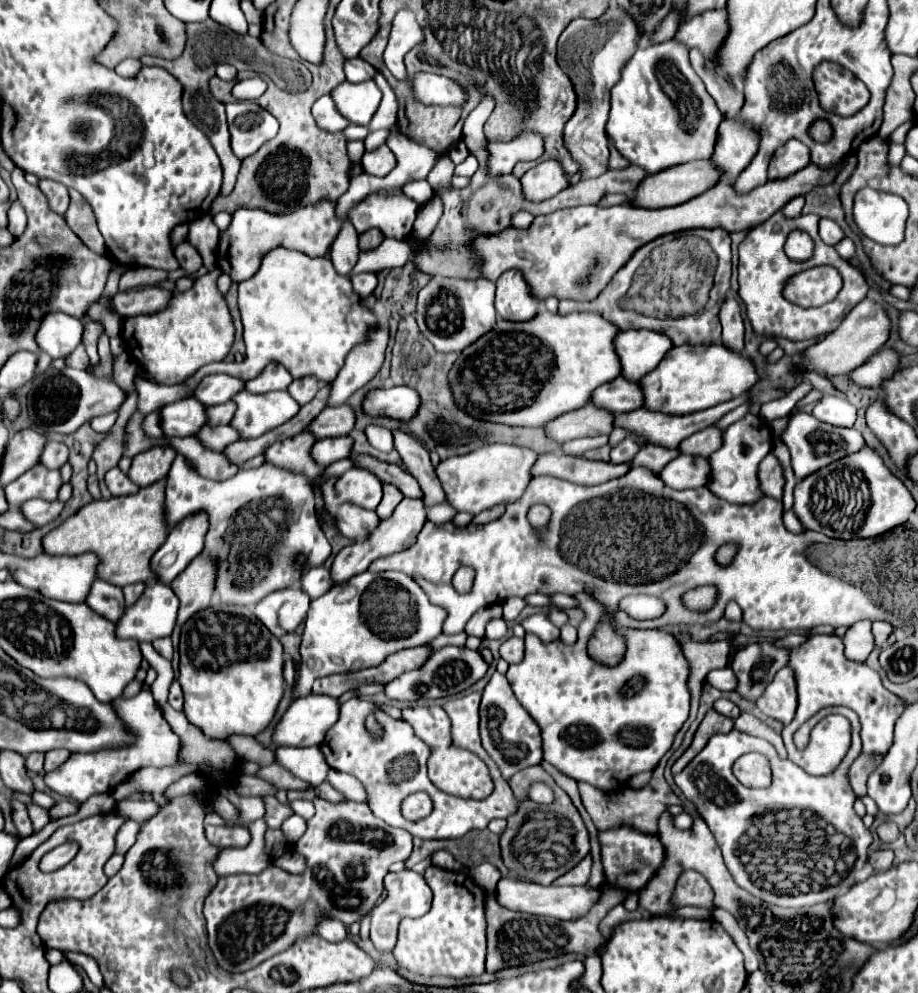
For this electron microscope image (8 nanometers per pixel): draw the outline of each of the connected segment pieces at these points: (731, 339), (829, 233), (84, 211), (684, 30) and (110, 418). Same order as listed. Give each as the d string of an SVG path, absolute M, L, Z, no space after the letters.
M728 298L722 304L720 322L722 322L722 344L740 354L744 350L744 324L740 306L734 298Z
M822 218L822 220L820 220L820 238L822 238L828 246L832 246L832 244L836 244L838 240L844 238L844 232L840 230L840 226L838 226L834 220Z
M70 190L70 206L66 210L66 222L72 228L72 232L88 244L96 254L108 256L108 248L104 244L104 238L98 230L96 216L90 208L90 204L84 200L84 196L78 190Z
M710 10L684 22L676 38L678 42L684 42L688 48L700 48L704 58L710 60L720 48L726 32L726 10Z
M110 412L110 414L106 414L106 416L94 418L94 422L92 422L90 426L94 428L94 432L108 432L108 430L114 426L116 418L118 418L118 412Z

